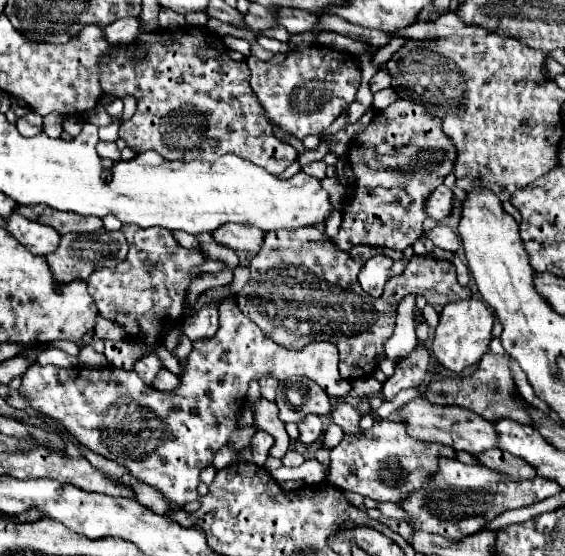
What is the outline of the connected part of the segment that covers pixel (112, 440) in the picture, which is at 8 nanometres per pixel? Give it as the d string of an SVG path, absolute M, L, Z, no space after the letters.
M221 301L217 333L209 339L193 341L193 351L189 353L187 363L183 365L179 385L169 393L145 385L135 371L125 371L117 367L89 369L81 365L61 369L55 365L43 367L39 363L35 363L33 369L29 369L29 373L21 377L23 383L17 391L25 401L29 401L35 411L61 423L81 445L93 449L95 453L101 453L103 457L109 457L111 461L117 461L119 465L125 465L137 479L159 489L169 501L185 505L189 501L199 499L197 485L201 469L211 465L215 451L227 445L231 433L237 429L237 413L245 403L251 379L263 377L265 373L273 373L273 377L281 381L301 375L317 383L325 393L329 393L329 397L345 397L351 391L351 385L349 381L341 379L337 361L337 347L333 343L315 341L303 347L301 351L289 351L277 345L275 341L269 341L269 337L265 337L265 333L261 333L261 329L257 329L257 325L253 325L253 321L249 321L237 305Z

